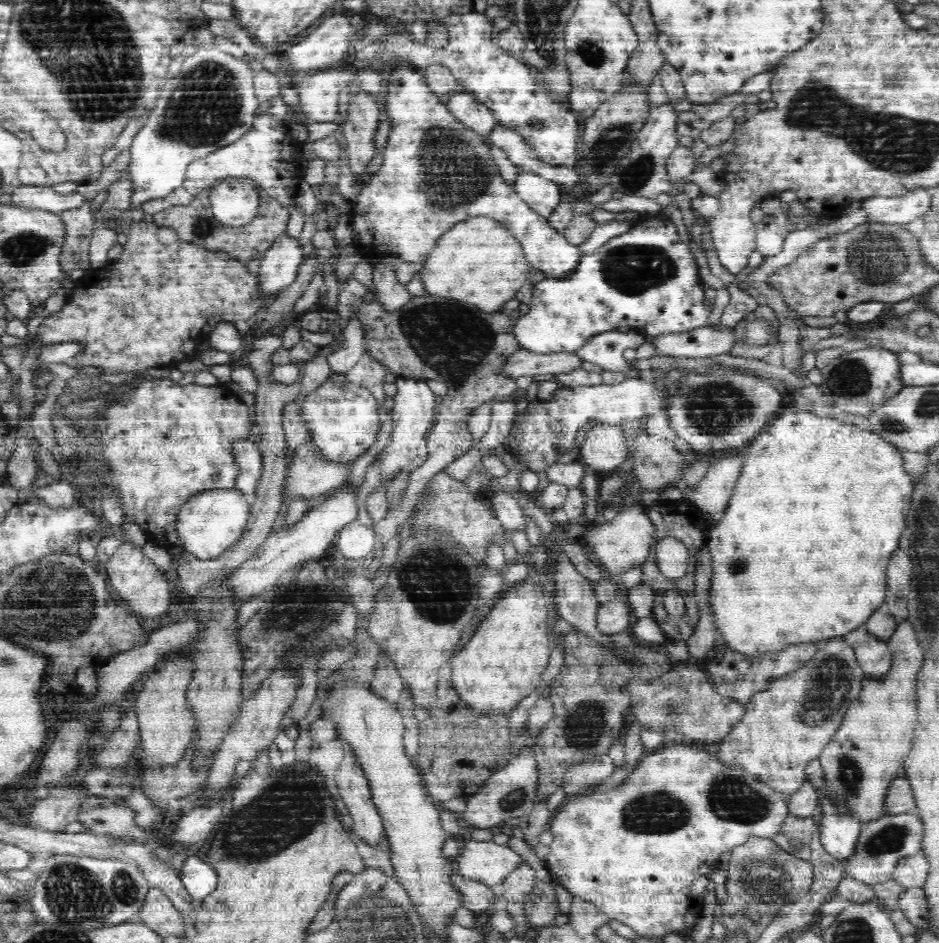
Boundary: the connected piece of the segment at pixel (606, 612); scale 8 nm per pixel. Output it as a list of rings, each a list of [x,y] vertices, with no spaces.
[[[628,596],[617,597],[613,602],[600,606],[596,619],[598,632],[605,635],[616,634],[630,628],[636,622],[628,603]]]

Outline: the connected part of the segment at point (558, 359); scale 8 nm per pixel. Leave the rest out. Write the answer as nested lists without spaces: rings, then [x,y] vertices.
[[[519,348],[504,366],[506,373],[515,379],[520,376],[538,377],[542,374],[570,372],[582,364],[575,352],[552,352],[552,354],[534,354]]]

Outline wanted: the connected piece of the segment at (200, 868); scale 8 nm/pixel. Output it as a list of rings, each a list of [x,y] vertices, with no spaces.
[[[196,854],[184,859],[179,877],[192,900],[202,901],[217,887],[216,871]]]

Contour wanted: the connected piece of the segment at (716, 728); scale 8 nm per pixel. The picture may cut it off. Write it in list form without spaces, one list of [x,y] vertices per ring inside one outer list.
[[[684,664],[684,672],[668,671],[656,679],[632,680],[628,689],[632,693],[632,712],[642,728],[660,732],[674,728],[674,732],[684,732],[685,743],[717,745],[745,716],[744,703],[720,696],[706,682],[704,672],[690,664]]]

